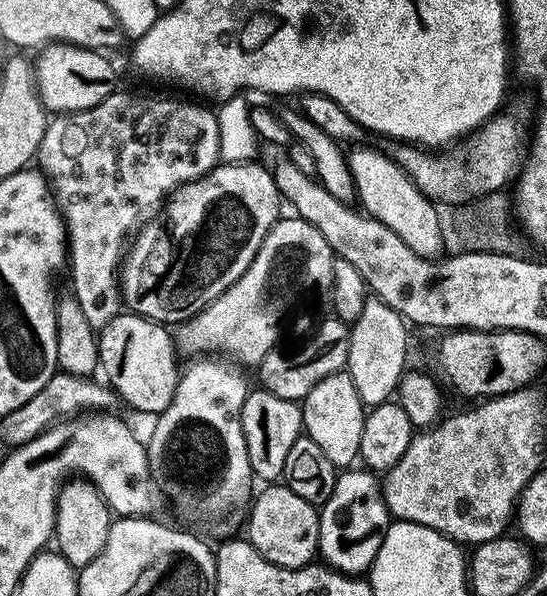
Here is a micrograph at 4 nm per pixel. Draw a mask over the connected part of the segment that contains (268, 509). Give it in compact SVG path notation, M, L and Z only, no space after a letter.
M272 482L261 488L264 489L255 493L247 513L248 543L274 566L305 568L317 559L316 547L322 539L317 505L306 502L306 498L298 498L298 494L294 494L294 490L290 490L283 482Z

